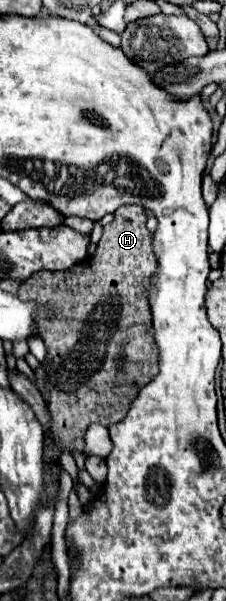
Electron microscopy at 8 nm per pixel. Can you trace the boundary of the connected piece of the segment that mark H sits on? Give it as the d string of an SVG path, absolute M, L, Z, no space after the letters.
M120 206L116 210L116 220L104 226L102 240L98 244L98 252L62 272L36 272L28 280L20 284L20 298L38 298L38 302L56 302L56 322L52 326L44 326L44 344L48 348L48 362L40 366L36 372L38 388L48 404L52 414L52 438L56 448L44 448L44 502L48 502L48 494L58 492L58 484L52 484L48 474L48 464L54 458L60 458L62 448L82 450L84 448L84 432L90 424L98 422L110 426L120 422L128 412L128 406L136 398L138 390L146 386L158 370L158 350L152 338L152 314L148 306L148 278L156 272L156 258L152 254L152 234L146 228L146 214L142 206Z

